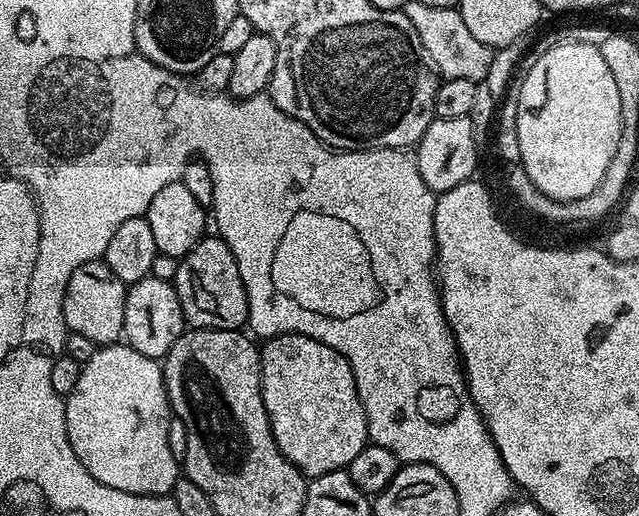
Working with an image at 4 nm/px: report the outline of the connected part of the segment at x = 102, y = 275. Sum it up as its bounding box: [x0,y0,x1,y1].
[62,259,127,347]

